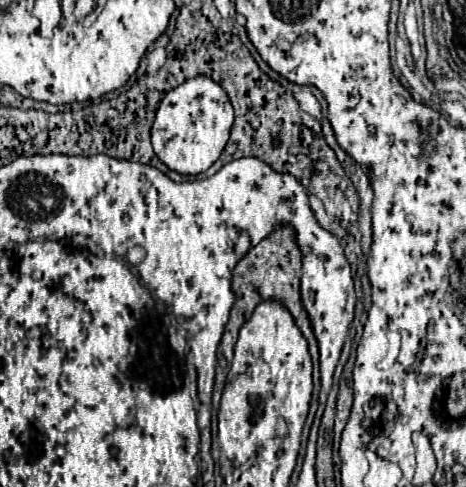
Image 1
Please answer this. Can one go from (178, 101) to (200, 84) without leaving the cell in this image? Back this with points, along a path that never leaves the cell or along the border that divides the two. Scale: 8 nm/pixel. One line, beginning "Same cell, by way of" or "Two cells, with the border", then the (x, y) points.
Same cell, by way of (187, 91)

